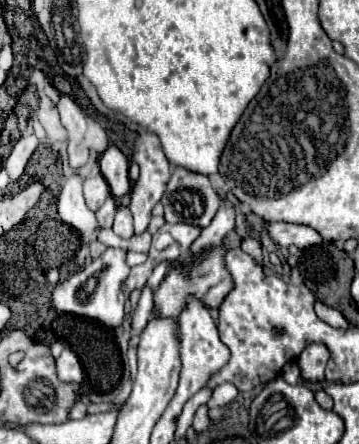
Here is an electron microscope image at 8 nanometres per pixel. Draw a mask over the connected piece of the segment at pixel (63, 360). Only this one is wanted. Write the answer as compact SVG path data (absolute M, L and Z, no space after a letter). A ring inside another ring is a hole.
M65 348L61 352L61 356L57 358L57 374L63 382L81 382L83 380L81 362L71 348Z

